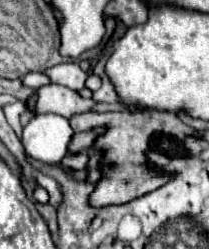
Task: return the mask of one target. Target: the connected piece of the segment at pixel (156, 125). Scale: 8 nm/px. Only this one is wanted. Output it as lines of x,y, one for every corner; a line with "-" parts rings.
113,111
113,113
81,113
71,117
73,131
85,131
91,127
107,127
105,137
97,139
93,149
105,149
103,157
103,179
91,195
91,205
121,205
133,197
141,197
161,187
169,177
163,177
159,169
147,169
145,153
151,149
151,141
157,135
167,135
171,139
185,139
193,133
193,127
185,125
175,113
131,113
131,111

